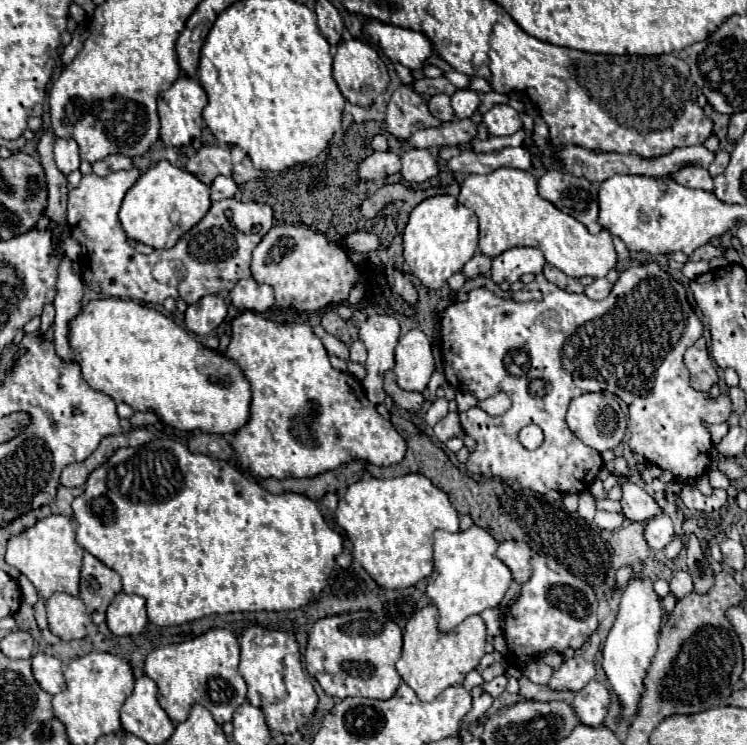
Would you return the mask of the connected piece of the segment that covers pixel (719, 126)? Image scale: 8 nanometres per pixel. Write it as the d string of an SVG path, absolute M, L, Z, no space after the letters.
M709 103L705 105L705 113L713 119L713 123L715 123L715 135L719 137L719 139L723 139L725 135L727 135L727 125L729 125L729 117L731 115L723 115L723 113L717 113Z

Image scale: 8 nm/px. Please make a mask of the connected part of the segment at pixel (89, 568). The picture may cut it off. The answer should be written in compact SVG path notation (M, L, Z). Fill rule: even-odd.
M85 553L79 591L79 597L83 599L89 613L105 613L107 605L121 591L121 577L113 569L105 567L91 553Z

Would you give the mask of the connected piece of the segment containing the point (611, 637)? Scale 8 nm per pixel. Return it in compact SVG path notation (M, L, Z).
M633 575L627 587L623 589L615 625L609 631L603 647L603 669L607 673L611 689L615 691L615 695L623 705L625 719L633 717L637 711L637 701L643 691L643 677L657 651L657 635L659 635L661 619L663 619L663 607L661 607L661 599L653 591L653 581L647 577Z

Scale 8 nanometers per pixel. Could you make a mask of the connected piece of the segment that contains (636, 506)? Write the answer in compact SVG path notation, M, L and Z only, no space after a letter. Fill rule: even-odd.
M627 481L627 485L623 485L623 497L621 497L621 507L627 519L631 521L645 521L651 519L653 515L657 515L659 511L651 511L651 507L659 507L653 497L649 497L639 485L635 485L633 481Z

